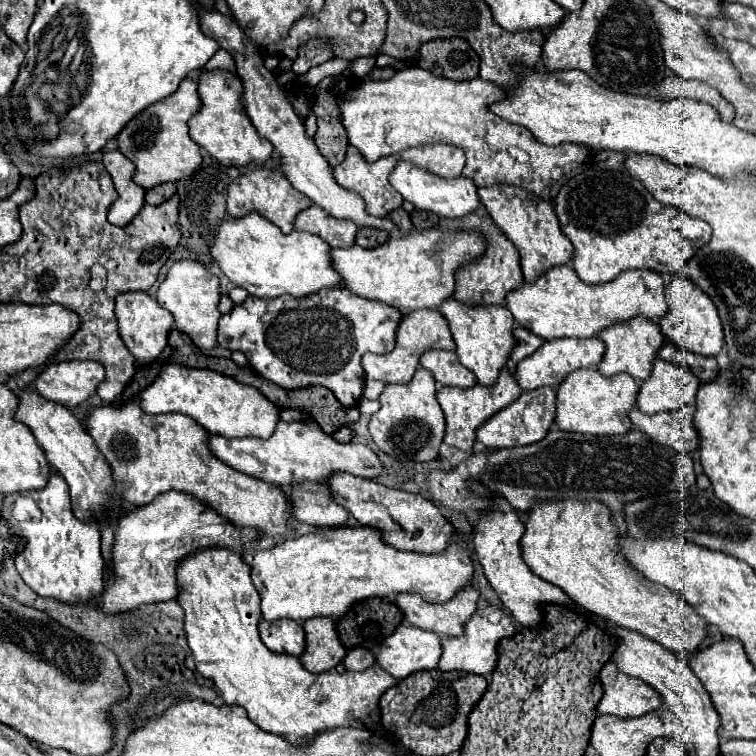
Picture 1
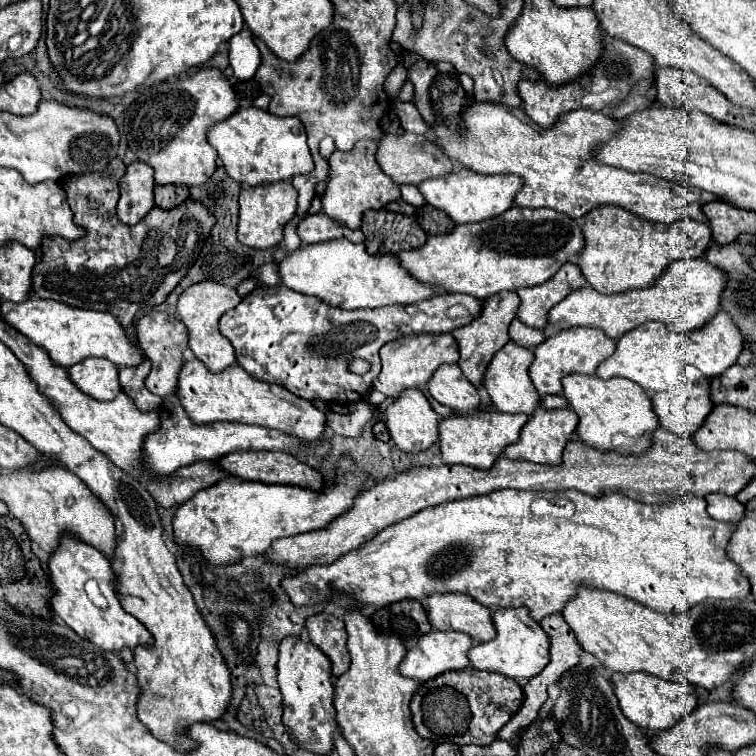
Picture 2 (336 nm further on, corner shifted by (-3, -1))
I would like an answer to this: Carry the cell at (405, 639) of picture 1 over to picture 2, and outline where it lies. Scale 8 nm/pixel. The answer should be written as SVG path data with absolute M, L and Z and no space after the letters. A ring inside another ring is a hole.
M431 631L423 637L419 637L417 645L407 649L405 659L399 665L401 675L415 679L415 681L427 681L427 679L435 679L445 671L459 671L459 669L467 669L469 657L467 651L473 647L473 639L467 633L459 633L459 631Z

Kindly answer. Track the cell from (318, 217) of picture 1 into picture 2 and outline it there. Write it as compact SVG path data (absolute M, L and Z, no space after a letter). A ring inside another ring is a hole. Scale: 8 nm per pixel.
M323 213L317 215L307 215L299 227L297 227L297 235L301 237L301 241L305 245L313 245L313 243L325 243L331 239L339 239L345 237L351 243L363 243L363 233L361 231L353 231L343 223L337 223L333 219L329 219Z

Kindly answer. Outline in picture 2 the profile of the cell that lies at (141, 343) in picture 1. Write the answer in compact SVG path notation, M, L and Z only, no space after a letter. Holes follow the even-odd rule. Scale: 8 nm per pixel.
M145 315L139 323L137 323L137 341L139 347L143 349L143 353L151 359L151 373L145 381L147 389L159 397L169 397L177 393L177 379L179 379L179 371L183 365L183 349L189 343L189 331L187 327L173 317L153 317L153 315Z

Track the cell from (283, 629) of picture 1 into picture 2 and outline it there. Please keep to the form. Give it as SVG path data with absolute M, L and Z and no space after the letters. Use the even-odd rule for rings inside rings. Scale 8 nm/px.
M287 637L279 645L277 681L283 695L283 725L293 741L317 755L329 755L335 749L333 737L339 733L333 709L331 661L305 637Z

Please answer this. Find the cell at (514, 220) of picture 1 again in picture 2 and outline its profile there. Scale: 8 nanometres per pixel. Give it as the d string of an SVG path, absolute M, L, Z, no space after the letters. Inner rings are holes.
M567 263L549 281L535 287L517 289L517 295L521 299L517 319L527 327L535 327L543 331L547 325L549 309L561 299L565 299L571 291L577 291L579 287L587 287L587 285L589 283L583 277L581 269L573 263Z

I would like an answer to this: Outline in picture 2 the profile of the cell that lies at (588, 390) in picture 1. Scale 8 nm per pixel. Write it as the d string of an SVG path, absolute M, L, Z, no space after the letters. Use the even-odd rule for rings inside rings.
M597 375L563 377L563 395L579 417L577 435L599 451L615 451L621 455L639 455L651 447L653 431L659 427L651 399L631 379L599 379Z

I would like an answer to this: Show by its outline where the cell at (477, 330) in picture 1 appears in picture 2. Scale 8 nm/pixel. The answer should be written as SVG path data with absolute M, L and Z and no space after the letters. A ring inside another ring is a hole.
M511 341L493 357L493 361L491 361L491 365L485 373L483 387L487 389L493 405L499 411L531 415L541 405L541 395L537 393L537 389L535 389L535 385L531 383L531 377L529 377L531 363L533 363L533 351L525 349L525 347L519 347Z

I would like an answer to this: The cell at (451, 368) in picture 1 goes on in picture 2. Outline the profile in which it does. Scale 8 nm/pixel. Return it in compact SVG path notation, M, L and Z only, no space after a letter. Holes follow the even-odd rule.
M441 365L427 383L429 393L453 411L473 411L481 399L477 389L463 377L459 365Z

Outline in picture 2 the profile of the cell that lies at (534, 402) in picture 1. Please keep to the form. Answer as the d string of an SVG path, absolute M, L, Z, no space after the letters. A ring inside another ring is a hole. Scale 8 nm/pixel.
M539 407L535 411L535 417L531 417L525 423L525 427L521 429L519 441L513 443L513 445L509 445L503 455L507 459L523 459L523 461L539 463L539 465L555 465L555 463L559 465L563 449L565 449L567 441L571 441L575 429L577 429L577 415L569 407L565 407L565 409L553 409L553 411L547 411L547 409Z

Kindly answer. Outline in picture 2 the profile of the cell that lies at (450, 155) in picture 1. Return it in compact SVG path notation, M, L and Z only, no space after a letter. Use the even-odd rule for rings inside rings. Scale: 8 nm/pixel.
M431 131L425 135L415 135L415 133L405 133L405 135L385 135L379 141L377 147L377 163L385 175L389 175L397 185L411 183L419 185L425 179L433 177L443 177L453 171L451 161L445 157L445 153L435 145Z

